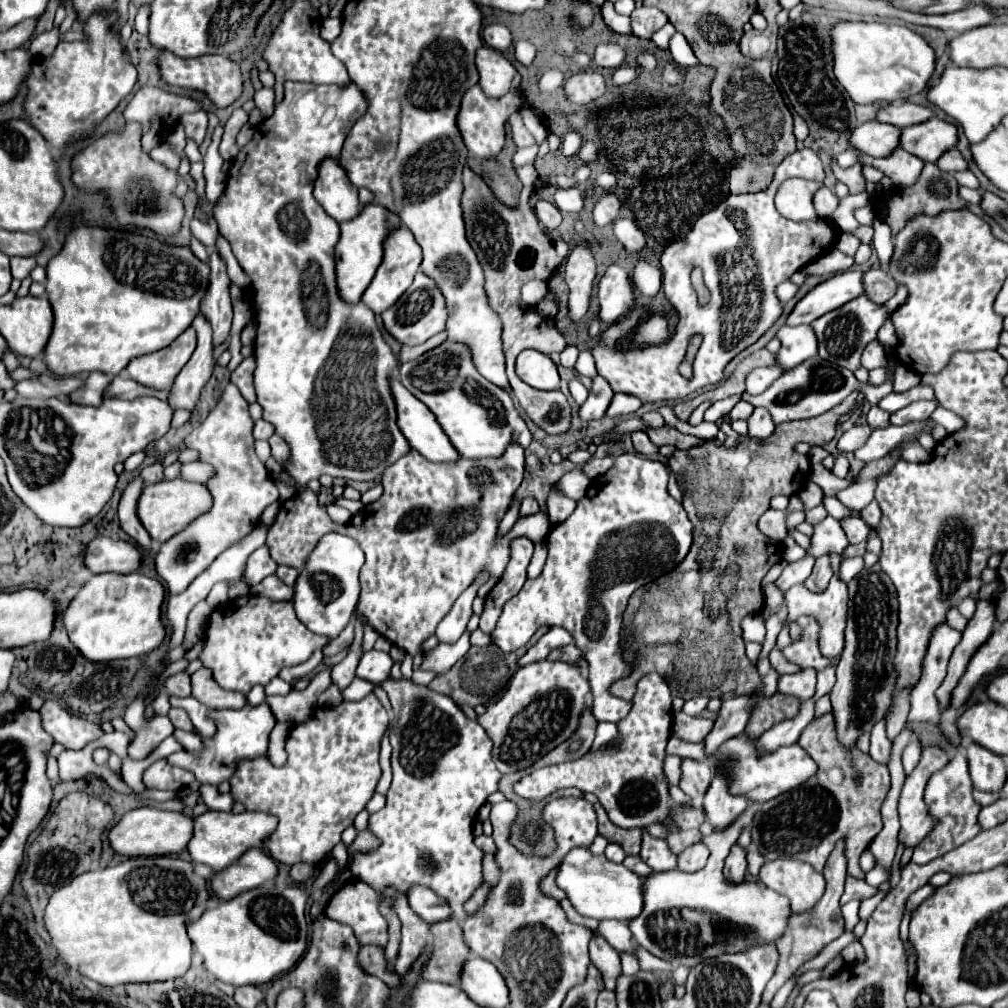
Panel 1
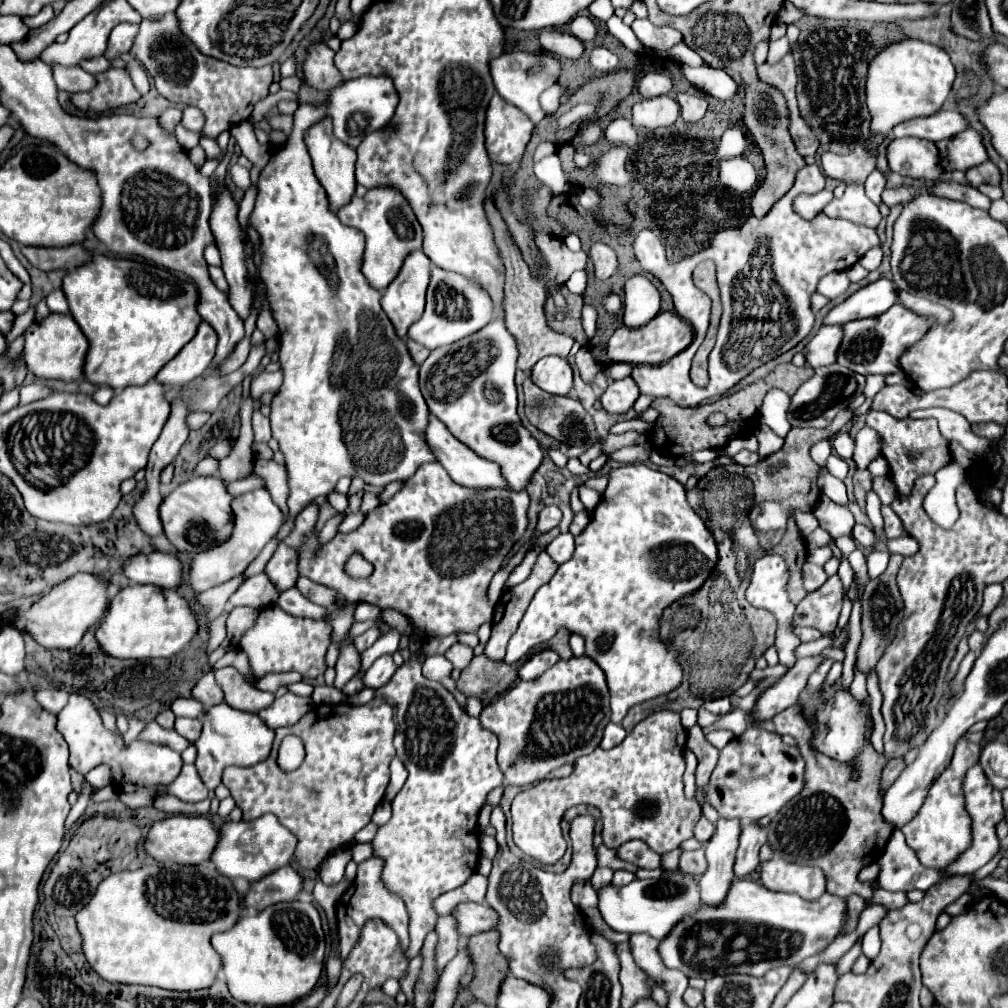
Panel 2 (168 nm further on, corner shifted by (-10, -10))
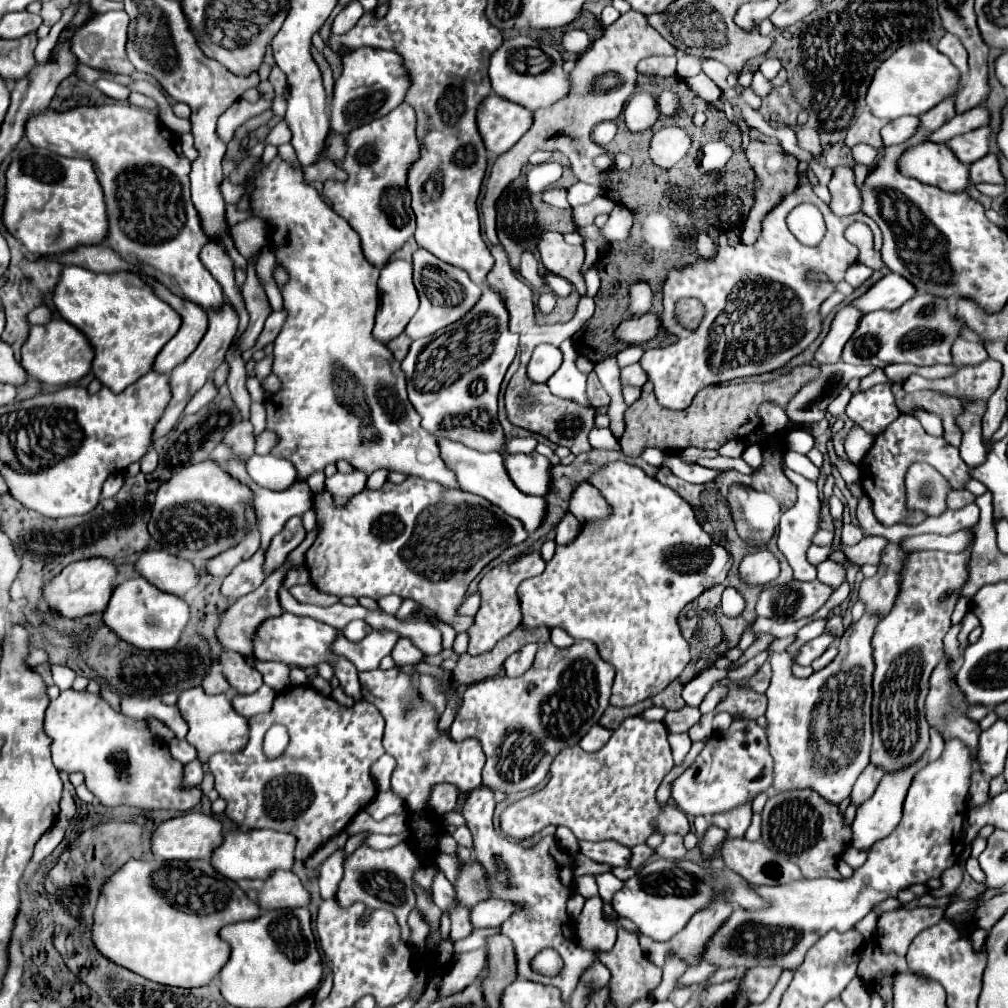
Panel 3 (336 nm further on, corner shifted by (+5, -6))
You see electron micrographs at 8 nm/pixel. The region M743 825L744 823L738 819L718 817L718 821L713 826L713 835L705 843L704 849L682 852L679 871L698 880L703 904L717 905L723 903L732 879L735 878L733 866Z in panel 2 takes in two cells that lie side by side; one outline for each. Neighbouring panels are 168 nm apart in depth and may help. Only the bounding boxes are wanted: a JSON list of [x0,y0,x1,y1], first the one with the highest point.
[[699,817,744,905],[679,849,708,879]]

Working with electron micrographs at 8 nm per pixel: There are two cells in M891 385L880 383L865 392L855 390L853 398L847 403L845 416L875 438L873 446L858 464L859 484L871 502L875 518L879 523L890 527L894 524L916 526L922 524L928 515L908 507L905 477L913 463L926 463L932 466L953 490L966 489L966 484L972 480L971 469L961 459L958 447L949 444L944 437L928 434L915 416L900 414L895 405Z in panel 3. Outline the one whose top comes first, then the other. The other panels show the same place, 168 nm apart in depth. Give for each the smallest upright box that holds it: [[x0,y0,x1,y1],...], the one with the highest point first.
[[845,383,900,438],[859,414,972,526]]

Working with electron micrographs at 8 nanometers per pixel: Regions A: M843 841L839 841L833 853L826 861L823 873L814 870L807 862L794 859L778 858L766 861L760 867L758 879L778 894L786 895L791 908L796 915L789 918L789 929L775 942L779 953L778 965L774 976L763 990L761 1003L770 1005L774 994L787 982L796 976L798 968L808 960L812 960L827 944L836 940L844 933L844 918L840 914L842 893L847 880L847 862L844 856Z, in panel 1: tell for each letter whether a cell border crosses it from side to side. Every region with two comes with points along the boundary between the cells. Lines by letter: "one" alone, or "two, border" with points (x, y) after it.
A: two, border (823, 873), (825, 884), (821, 896), (809, 909), (796, 914)

